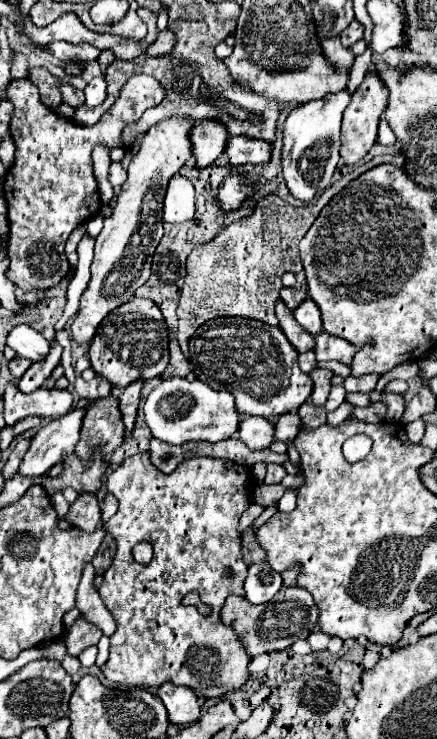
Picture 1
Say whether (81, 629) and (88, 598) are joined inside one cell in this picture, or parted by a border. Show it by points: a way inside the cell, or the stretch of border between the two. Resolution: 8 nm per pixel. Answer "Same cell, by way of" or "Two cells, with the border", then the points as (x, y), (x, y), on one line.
Two cells, with the border (81, 615), (87, 618), (89, 621), (92, 621), (96, 626), (98, 626), (98, 628), (102, 630), (103, 635)

